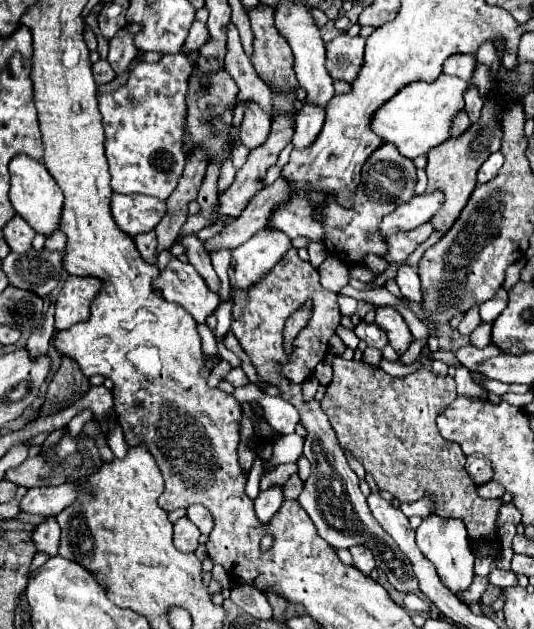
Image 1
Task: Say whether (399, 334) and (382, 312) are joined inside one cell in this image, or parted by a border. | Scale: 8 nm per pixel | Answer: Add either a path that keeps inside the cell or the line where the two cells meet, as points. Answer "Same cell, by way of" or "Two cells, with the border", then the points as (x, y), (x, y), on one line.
Same cell, by way of (390, 325)

